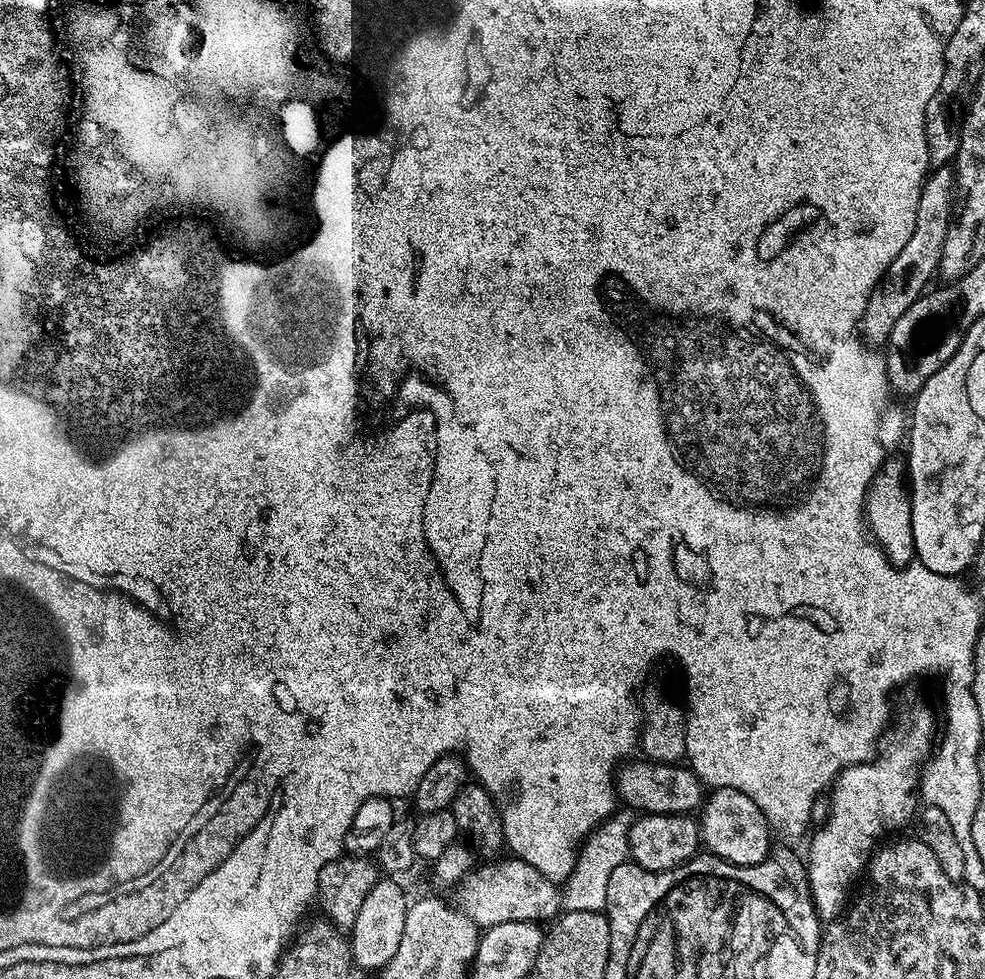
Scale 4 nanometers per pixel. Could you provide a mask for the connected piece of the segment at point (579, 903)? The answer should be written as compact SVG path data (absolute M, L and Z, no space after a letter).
M620 808L595 831L589 833L587 839L581 845L574 870L564 882L562 904L567 911L603 911L610 875L614 874L614 870L618 866L627 863L631 855L628 832L632 828L635 819L635 813L631 809Z

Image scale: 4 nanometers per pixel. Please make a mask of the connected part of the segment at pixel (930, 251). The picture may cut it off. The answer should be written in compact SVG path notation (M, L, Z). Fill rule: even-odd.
M951 167L932 168L929 171L920 197L918 210L914 214L914 231L906 238L906 246L898 253L898 258L890 262L880 285L872 292L864 317L860 320L859 335L872 346L887 345L890 334L894 330L894 322L910 310L910 306L924 295L929 287L928 279L940 271L942 245L946 243L946 230L952 221L952 203L956 201L956 174Z

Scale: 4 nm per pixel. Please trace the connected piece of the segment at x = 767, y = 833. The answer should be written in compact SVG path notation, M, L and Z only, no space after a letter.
M733 788L709 791L699 813L698 823L703 847L719 860L753 868L755 864L763 862L774 847L773 829L764 811L753 800L746 798L746 794Z

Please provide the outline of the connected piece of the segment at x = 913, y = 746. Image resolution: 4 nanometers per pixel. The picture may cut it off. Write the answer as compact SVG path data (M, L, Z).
M920 700L906 701L901 706L900 713L894 716L894 720L895 723L885 731L878 745L878 751L872 759L867 760L865 764L855 764L840 771L835 784L830 789L832 805L828 820L815 829L816 833L814 833L815 831L811 833L811 836L813 835L812 845L808 848L808 856L806 855L808 889L812 892L812 905L816 907L816 915L821 921L824 919L825 922L831 922L845 911L846 901L853 891L852 883L856 879L858 879L857 881L861 879L862 873L868 867L869 860L872 859L872 853L885 839L883 836L887 832L894 831L895 828L902 827L908 819L909 823L917 815L917 792L922 769L934 751L934 737L937 735L936 724L932 721L931 710Z

